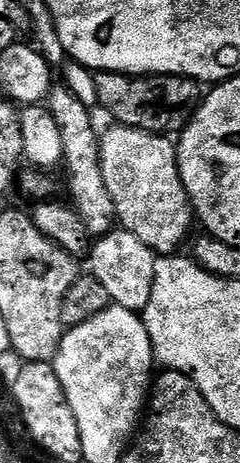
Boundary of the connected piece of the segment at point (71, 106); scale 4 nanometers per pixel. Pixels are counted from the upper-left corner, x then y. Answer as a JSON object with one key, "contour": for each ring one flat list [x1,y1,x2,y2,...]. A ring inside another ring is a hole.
{"contour":[[65,85,51,87,47,96,47,108,57,123,61,137,63,165,64,168,67,167,67,185,72,199,70,202,81,217,87,234,93,239,102,238,114,230,116,207,101,173,99,153,101,141,91,121,92,112]]}

